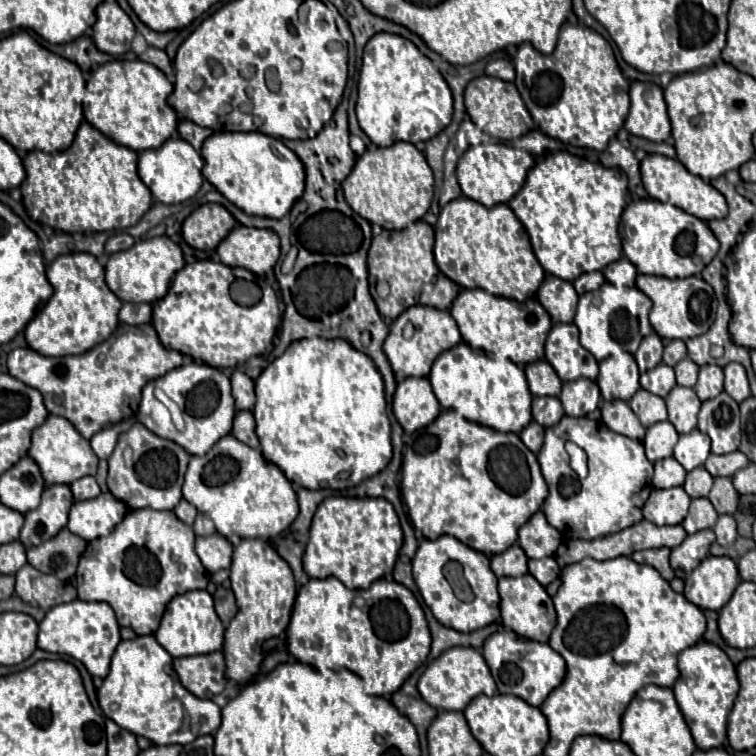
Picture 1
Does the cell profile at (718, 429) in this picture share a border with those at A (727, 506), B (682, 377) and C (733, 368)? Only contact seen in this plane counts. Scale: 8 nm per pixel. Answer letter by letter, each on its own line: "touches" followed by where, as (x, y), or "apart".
A: apart
B: apart
C: touches (731, 396)

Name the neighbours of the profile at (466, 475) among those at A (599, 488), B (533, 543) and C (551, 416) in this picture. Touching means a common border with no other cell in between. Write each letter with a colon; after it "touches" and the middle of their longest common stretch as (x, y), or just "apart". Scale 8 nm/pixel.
A: touches (544, 479)
B: touches (524, 524)
C: apart

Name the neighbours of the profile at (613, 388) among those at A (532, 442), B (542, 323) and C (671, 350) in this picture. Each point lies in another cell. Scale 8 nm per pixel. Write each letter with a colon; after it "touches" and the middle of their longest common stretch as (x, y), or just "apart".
A: apart
B: apart
C: apart

